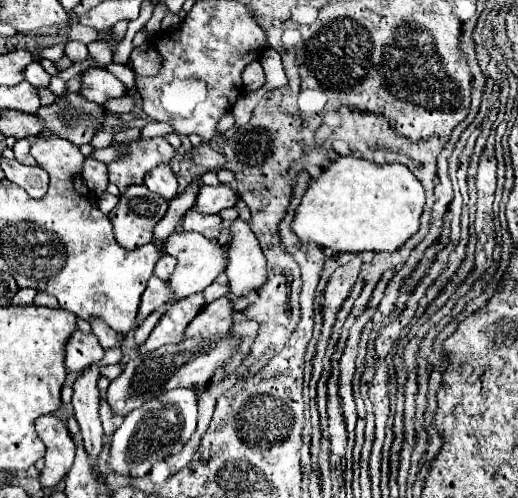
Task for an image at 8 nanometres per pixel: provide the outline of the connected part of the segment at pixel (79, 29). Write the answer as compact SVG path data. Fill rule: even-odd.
M74 16L74 18L72 18L72 24L70 24L68 32L66 32L66 38L68 38L69 41L78 40L84 42L84 44L90 44L90 42L94 42L94 40L100 38L100 32L98 32L96 28L92 28L92 26L80 24L78 18Z

